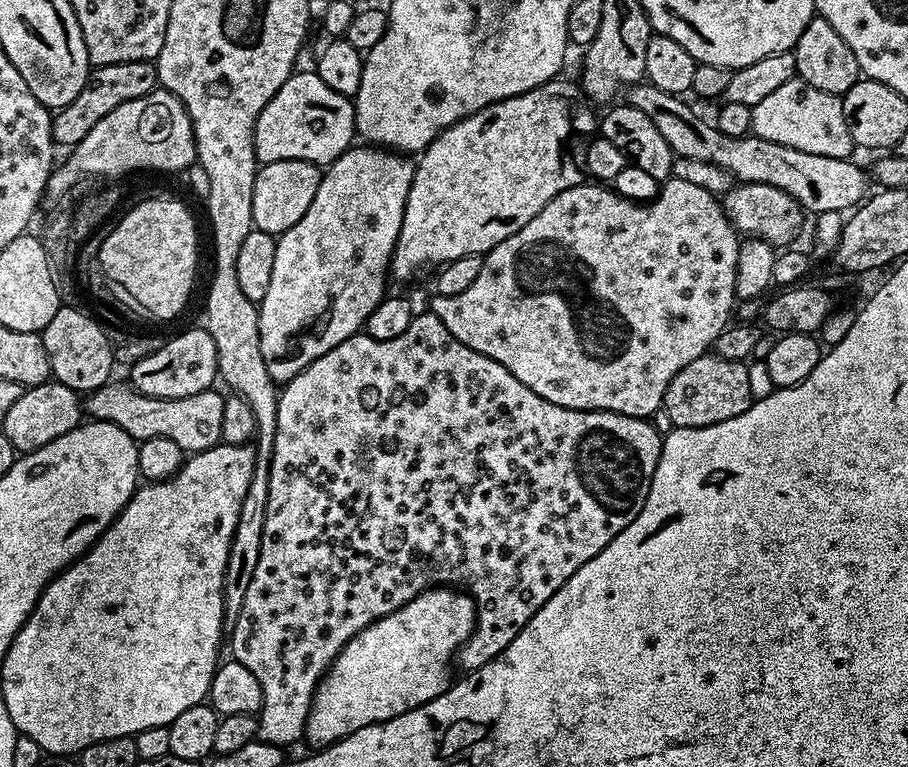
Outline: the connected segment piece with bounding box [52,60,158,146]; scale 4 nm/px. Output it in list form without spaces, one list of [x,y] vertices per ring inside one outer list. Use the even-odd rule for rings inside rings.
[[[147,60],[118,62],[110,66],[92,68],[88,77],[88,85],[82,90],[82,94],[78,94],[78,98],[74,98],[70,106],[59,109],[53,115],[53,141],[57,145],[75,146],[78,142],[82,142],[82,138],[86,138],[86,134],[90,134],[90,130],[94,130],[94,126],[98,126],[98,122],[102,122],[102,118],[106,118],[106,114],[110,114],[110,110],[122,106],[122,102],[145,96],[146,93],[153,91],[157,84],[156,69]]]

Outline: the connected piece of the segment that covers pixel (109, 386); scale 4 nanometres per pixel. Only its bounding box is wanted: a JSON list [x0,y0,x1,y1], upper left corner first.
[82,382,224,454]

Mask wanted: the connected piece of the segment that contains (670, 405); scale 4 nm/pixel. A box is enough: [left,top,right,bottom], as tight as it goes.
[662,354,752,428]

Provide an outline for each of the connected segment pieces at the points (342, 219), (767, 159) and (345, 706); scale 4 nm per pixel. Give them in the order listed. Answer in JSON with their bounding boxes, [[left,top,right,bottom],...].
[[260,146,416,381],[626,82,870,214],[303,586,478,746]]

